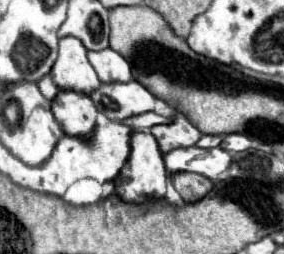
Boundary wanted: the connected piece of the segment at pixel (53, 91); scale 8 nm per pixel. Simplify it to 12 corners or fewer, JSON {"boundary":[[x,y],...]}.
{"boundary":[[50,76],[38,82],[40,92],[50,102],[56,98],[58,88]]}

